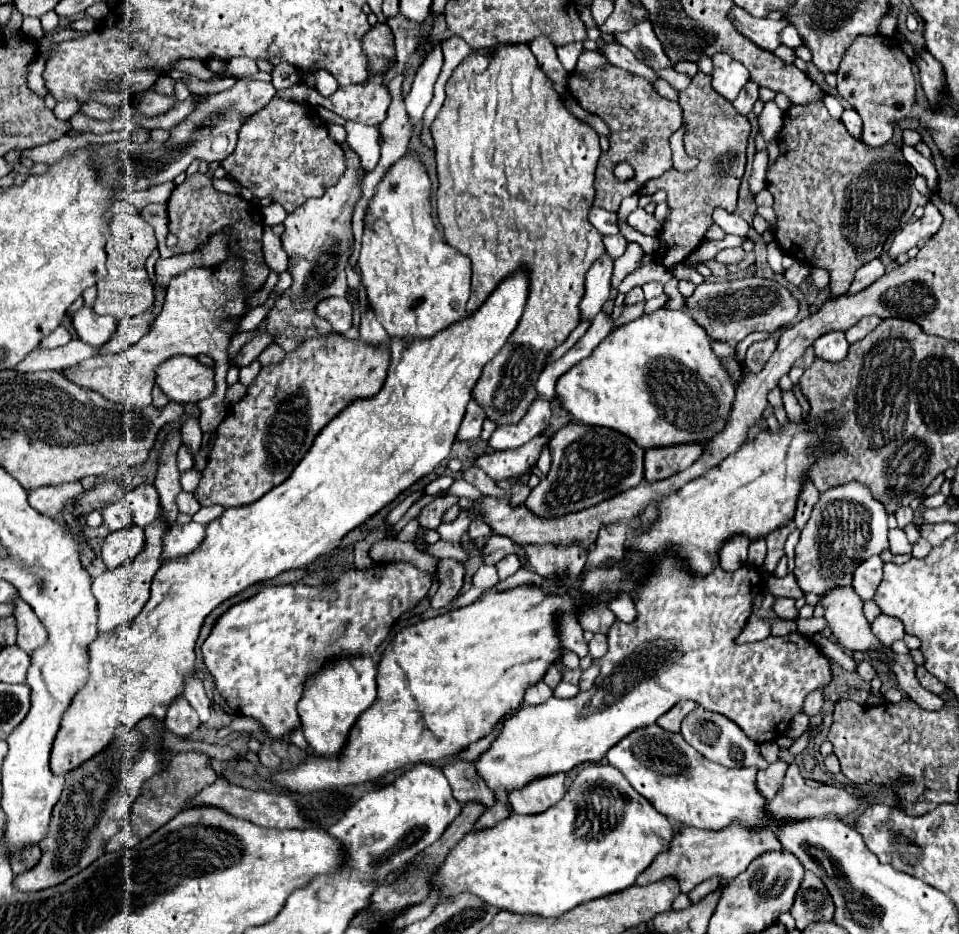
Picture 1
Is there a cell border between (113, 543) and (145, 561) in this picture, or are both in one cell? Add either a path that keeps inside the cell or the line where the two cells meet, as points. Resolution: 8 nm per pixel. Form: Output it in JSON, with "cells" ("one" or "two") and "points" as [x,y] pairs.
{"cells":"two","points":[[107,570],[117,568],[133,560],[140,552],[143,552],[146,545],[144,529]]}

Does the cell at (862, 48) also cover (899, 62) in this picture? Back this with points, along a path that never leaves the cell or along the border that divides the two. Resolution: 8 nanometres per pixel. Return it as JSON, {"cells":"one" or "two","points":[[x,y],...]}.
{"cells":"one","points":[[878,56]]}

